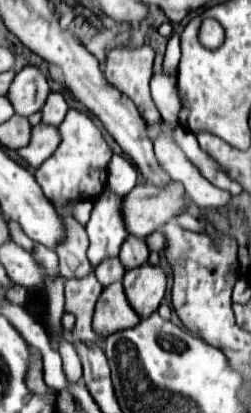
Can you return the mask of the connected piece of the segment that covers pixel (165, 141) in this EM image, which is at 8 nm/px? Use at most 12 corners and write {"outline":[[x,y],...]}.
{"outline":[[164,125],[154,153],[172,181],[200,207],[222,207],[230,193],[214,187],[172,141]]}

